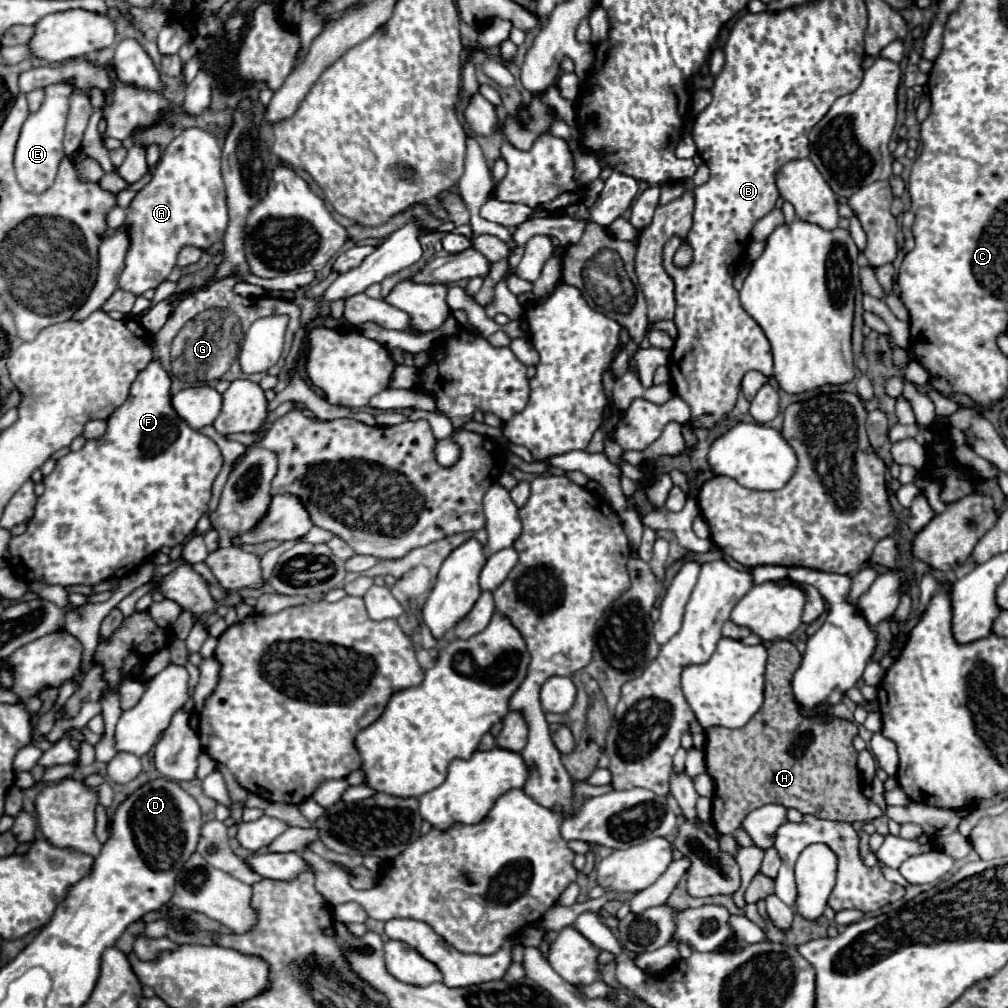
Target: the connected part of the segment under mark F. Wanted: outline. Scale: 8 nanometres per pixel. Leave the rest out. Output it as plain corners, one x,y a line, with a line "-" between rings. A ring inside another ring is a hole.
153,359
133,381
129,399
107,419
107,433
101,439
87,441
83,449
61,457
55,471
47,475
45,491
37,499
35,517
23,535
9,543
9,567
23,581
41,581
47,585
95,585
105,579
121,579
153,557
163,545
175,547
193,533
201,515
205,515
211,485
223,467
223,455
215,441
197,433
173,413
169,405
171,377
159,359

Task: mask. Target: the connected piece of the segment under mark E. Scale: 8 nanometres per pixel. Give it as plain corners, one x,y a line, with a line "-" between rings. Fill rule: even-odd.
67,81
49,85
45,89
45,103
41,105
37,113
31,113
21,127
21,137
17,141
17,151
15,151
15,175
17,175
19,185
31,193
43,193
53,185
57,167
61,159
65,157
63,131
65,131
65,119
69,111
71,93
73,93
73,85

